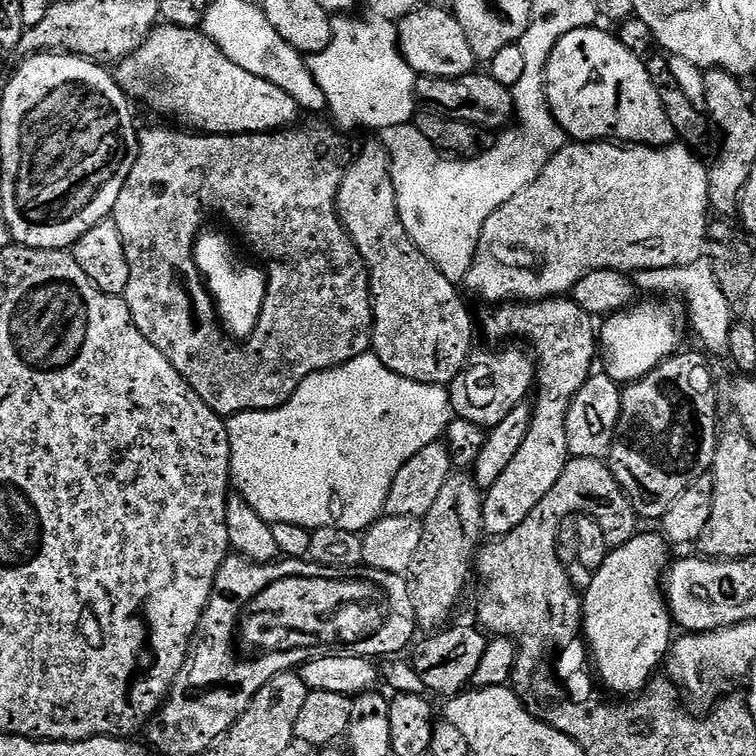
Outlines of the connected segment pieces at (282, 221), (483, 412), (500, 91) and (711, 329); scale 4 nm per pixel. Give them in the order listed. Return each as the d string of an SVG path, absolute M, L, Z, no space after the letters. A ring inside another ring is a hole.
M305 122L297 123L291 128L281 128L279 132L248 132L244 136L213 136L211 134L192 134L196 136L187 136L184 132L170 132L166 128L148 128L139 133L138 147L136 150L136 159L132 162L132 173L128 175L128 181L126 186L122 190L122 194L118 196L118 202L114 206L114 210L111 214L111 219L115 220L118 226L118 234L122 234L122 246L126 250L126 262L130 266L130 282L126 282L126 290L124 291L123 298L128 304L130 314L134 318L134 322L138 326L138 330L142 330L142 334L147 340L154 346L158 346L158 350L162 350L162 354L166 354L166 358L170 360L182 374L182 378L191 386L192 389L198 394L198 398L202 398L202 402L206 402L206 406L210 406L210 410L214 410L225 418L231 418L239 414L239 412L269 412L275 408L280 408L289 398L292 397L298 390L298 386L302 386L302 382L306 382L306 378L310 378L310 374L315 372L325 372L331 368L337 368L342 366L346 362L350 362L354 358L359 356L369 355L372 346L372 323L374 321L372 316L372 285L370 283L370 273L368 267L364 265L364 260L360 256L360 251L356 249L356 244L350 237L348 232L344 228L343 221L340 220L340 213L336 208L336 200L338 198L338 192L340 190L340 183L344 177L344 169L346 167L345 161L340 161L343 158L344 152L340 149L340 140L336 137L338 135L337 129L333 127L331 123L328 124L304 124ZM208 215L221 216L230 227L236 232L241 232L244 235L244 240L261 256L263 267L266 269L266 275L268 278L268 293L264 299L264 305L262 306L262 314L258 318L256 329L241 342L239 339L233 338L222 327L221 321L218 319L218 313L216 311L216 305L200 275L200 271L196 269L196 241L201 235L204 223L208 220Z
M497 348L497 352L473 351L468 367L450 385L453 413L485 430L498 426L514 406L525 403L536 384L536 360L529 349Z
M475 70L462 77L420 76L416 82L416 99L427 111L437 116L449 116L452 120L479 126L481 129L503 130L509 127L516 110L511 88L502 86L502 82L494 82L494 78L484 70Z
M708 256L696 259L684 267L660 267L650 270L638 270L631 274L632 284L641 293L660 296L662 294L680 294L683 296L692 320L692 328L702 340L703 349L711 356L730 358L730 330L734 323L734 315L728 298L717 280L715 261Z

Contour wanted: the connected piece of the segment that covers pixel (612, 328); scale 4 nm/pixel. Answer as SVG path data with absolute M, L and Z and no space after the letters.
M648 298L645 304L633 303L622 313L613 313L599 325L598 344L602 349L603 371L621 386L640 380L659 364L677 355L680 344L680 320L668 304Z

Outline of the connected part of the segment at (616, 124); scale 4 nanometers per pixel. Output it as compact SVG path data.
M600 26L591 28L579 28L578 30L570 30L570 34L566 34L560 39L550 54L550 62L546 66L546 94L548 95L548 105L554 118L558 122L558 126L564 131L565 137L571 138L576 142L623 142L625 145L647 144L649 146L663 146L671 144L677 139L674 126L670 126L670 118L666 118L666 110L662 110L662 98L658 98L658 90L654 86L654 82L648 73L647 63L641 57L636 56L630 50L626 50L626 46L622 46L619 35L603 32Z

